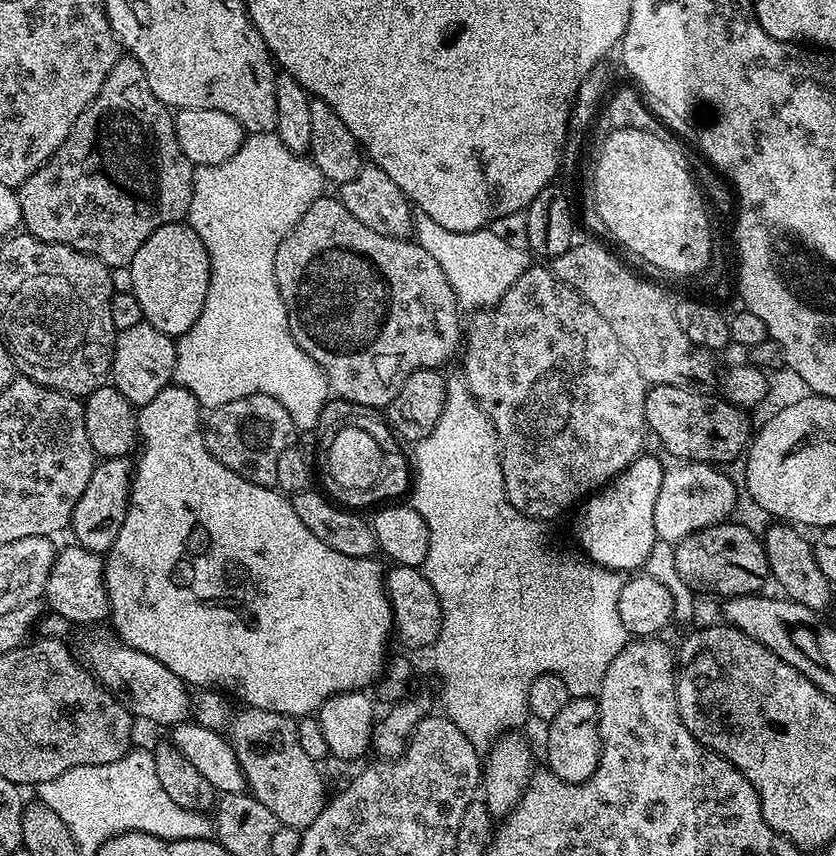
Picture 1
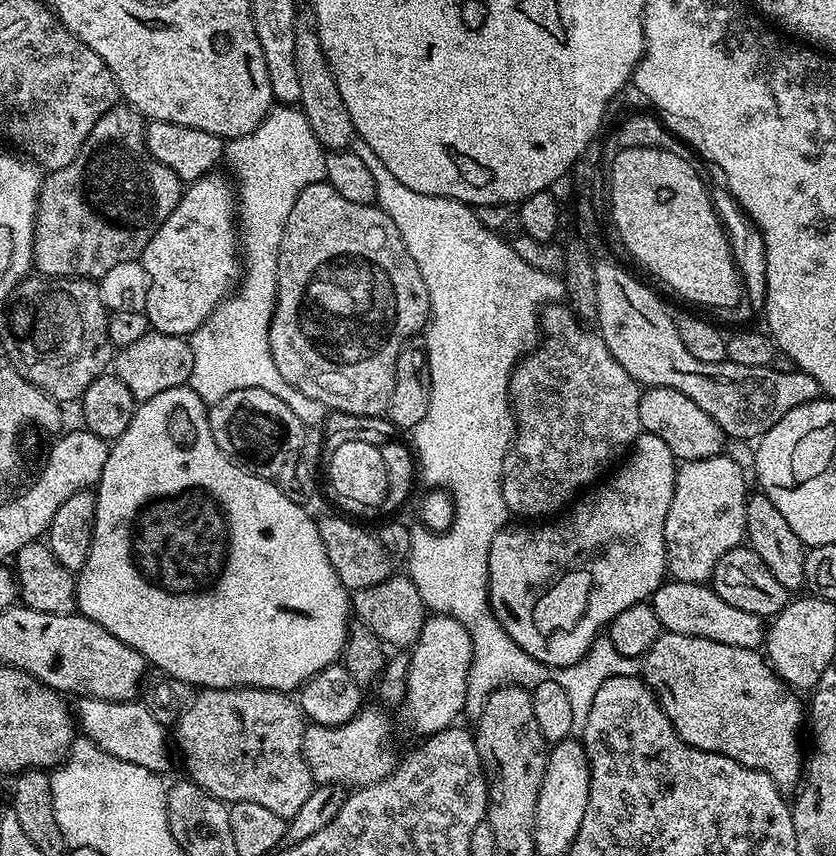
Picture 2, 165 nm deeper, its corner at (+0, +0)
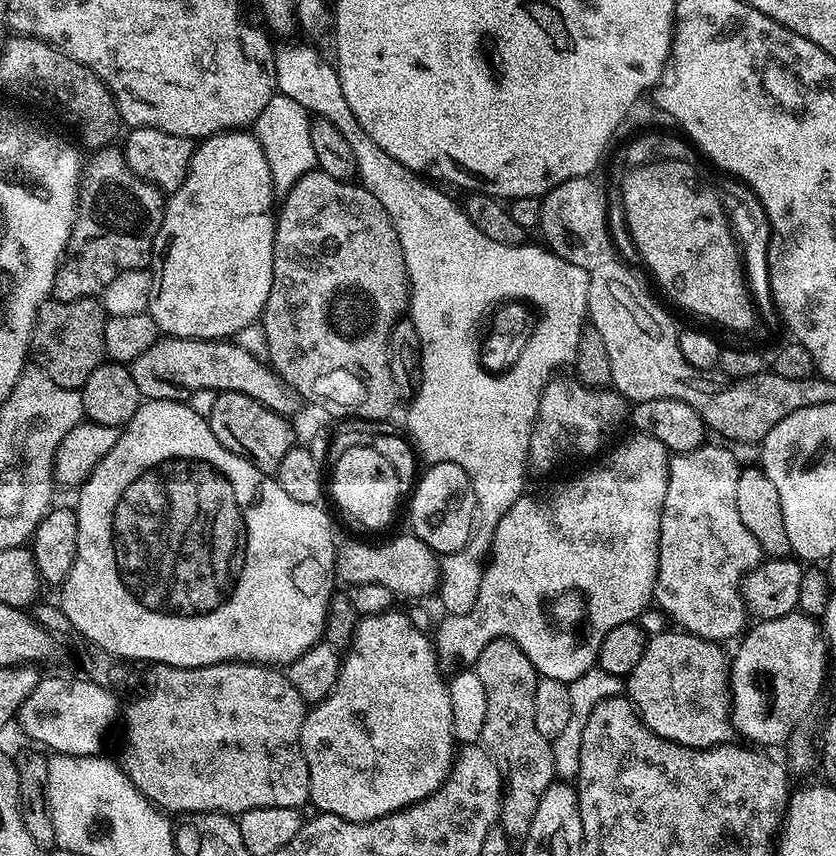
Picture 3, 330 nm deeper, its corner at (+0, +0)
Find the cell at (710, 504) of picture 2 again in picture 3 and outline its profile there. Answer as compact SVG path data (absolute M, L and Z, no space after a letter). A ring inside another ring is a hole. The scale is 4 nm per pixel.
M711 442L692 452L673 455L668 462L668 485L666 502L662 506L654 600L659 611L676 623L673 625L677 629L702 640L735 641L749 623L750 612L744 602L742 585L745 577L762 563L762 553L754 534L746 530L742 517L738 515L737 487L740 469L741 465L736 464L730 449L719 448Z

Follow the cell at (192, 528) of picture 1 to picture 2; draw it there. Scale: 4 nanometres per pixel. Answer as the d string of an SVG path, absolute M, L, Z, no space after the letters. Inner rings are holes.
M191 386L175 388L174 390L162 390L162 394L154 394L154 398L137 403L134 418L130 418L130 426L126 426L126 430L119 438L111 441L108 449L108 457L106 458L106 466L102 466L100 482L95 485L94 488L96 517L94 518L94 530L92 531L90 550L86 554L86 562L82 566L80 573L76 576L76 608L78 609L79 615L98 622L98 626L110 630L110 634L114 634L114 638L118 638L122 642L126 642L126 646L138 650L143 654L145 661L147 661L153 669L165 672L168 676L178 678L182 682L195 686L197 689L269 688L275 692L292 694L299 689L301 684L306 683L310 677L314 674L318 674L318 670L335 664L341 659L344 651L344 643L348 637L348 625L350 623L350 592L338 578L334 566L330 566L330 558L326 558L326 546L322 546L322 538L316 529L317 521L315 519L311 520L311 518L308 517L308 512L304 509L307 507L305 507L303 503L286 498L286 494L282 494L282 490L271 479L256 476L252 472L247 472L244 468L241 468L235 460L229 460L226 453L214 442L214 434L210 434L208 410L209 405L205 404L204 399L196 393Z

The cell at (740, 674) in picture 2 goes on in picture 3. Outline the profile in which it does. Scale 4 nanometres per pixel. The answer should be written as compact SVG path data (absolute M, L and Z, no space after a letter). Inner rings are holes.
M662 630L657 636L651 637L646 646L646 650L642 654L642 658L638 658L638 666L634 666L634 670L628 677L626 677L626 695L632 702L632 707L640 714L641 720L644 725L651 730L654 734L658 734L662 738L666 738L675 744L681 744L687 748L712 748L716 744L726 744L733 739L734 729L730 719L732 711L732 694L730 691L730 660L724 652L719 643L702 640L697 636L691 636L690 633L683 630Z

